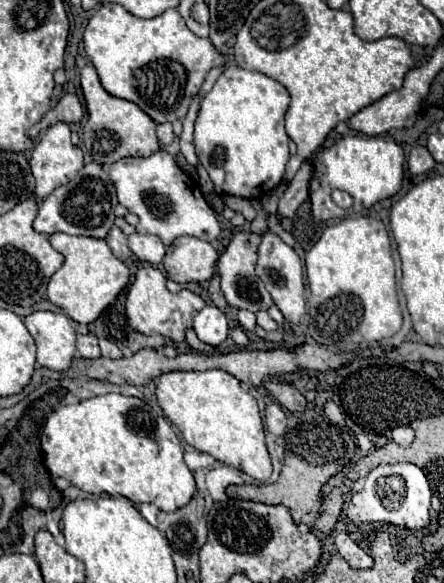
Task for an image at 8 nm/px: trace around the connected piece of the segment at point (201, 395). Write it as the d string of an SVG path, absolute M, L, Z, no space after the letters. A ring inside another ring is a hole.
M224 370L168 372L162 374L156 384L156 398L164 416L182 432L190 446L228 466L240 468L260 482L272 476L258 402L232 374Z

